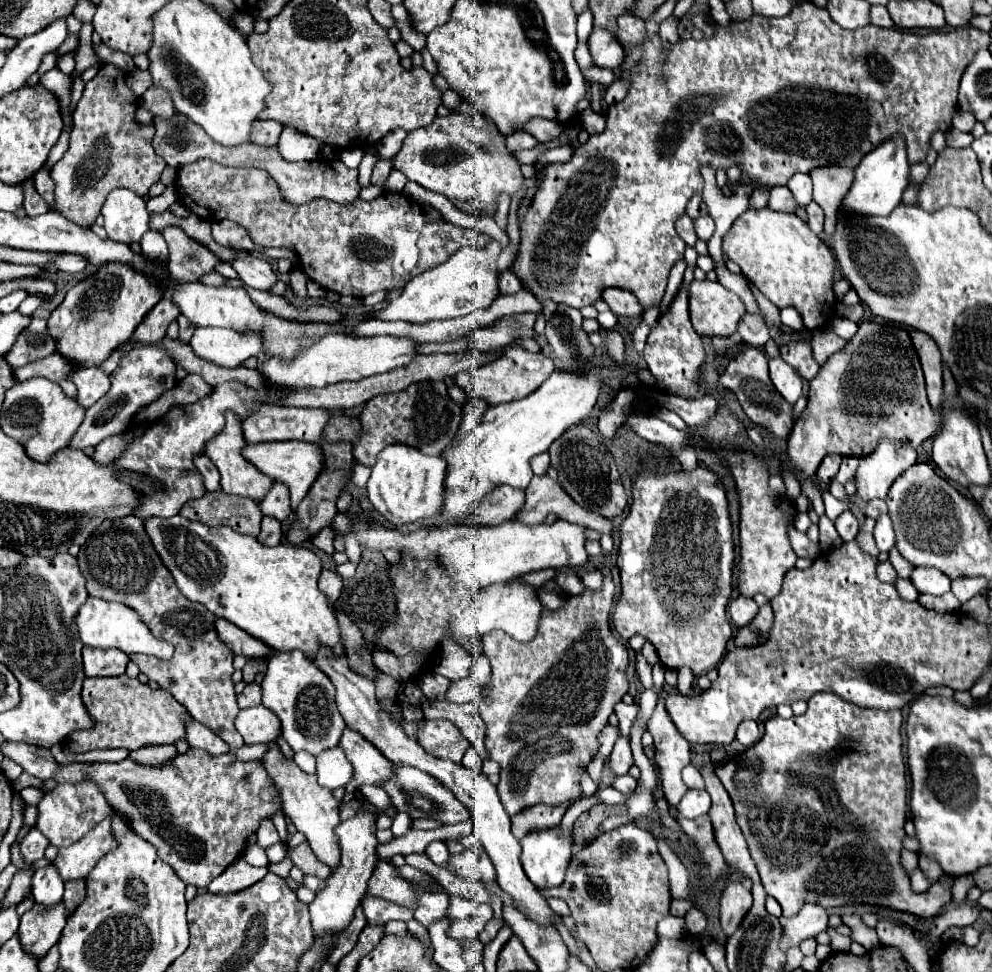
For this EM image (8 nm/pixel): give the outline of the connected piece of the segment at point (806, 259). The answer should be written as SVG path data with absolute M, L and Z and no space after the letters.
M767 207L745 211L735 219L723 239L723 251L741 267L741 273L779 309L795 307L809 331L829 323L835 307L833 273L837 269L835 255L817 237L809 225L795 213L777 213Z

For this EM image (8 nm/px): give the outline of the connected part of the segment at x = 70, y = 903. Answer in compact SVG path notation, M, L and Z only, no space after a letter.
M75 879L75 881L65 883L63 901L65 901L69 913L73 913L73 909L83 901L83 897L85 897L85 881L83 879Z

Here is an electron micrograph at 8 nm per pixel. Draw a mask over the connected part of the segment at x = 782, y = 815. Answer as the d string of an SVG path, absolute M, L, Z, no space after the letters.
M815 693L809 699L809 709L805 715L791 717L791 719L771 717L765 723L765 735L759 743L749 747L739 757L731 759L727 765L721 765L715 769L717 777L721 779L723 787L727 789L727 793L735 805L737 825L741 827L741 831L747 839L749 853L751 853L751 857L757 865L757 871L761 875L761 883L763 883L767 895L773 895L779 901L779 905L783 907L783 917L787 917L787 919L795 917L802 905L807 902L817 902L825 905L825 907L849 905L849 903L871 903L871 905L875 903L875 905L891 907L897 911L907 911L907 913L913 913L919 917L939 915L941 909L951 903L951 885L947 887L943 883L937 883L937 885L933 885L933 889L927 889L925 893L917 895L911 891L909 877L905 875L905 871L899 865L901 839L905 835L903 823L905 823L905 815L907 815L907 789L905 789L907 781L905 781L905 763L903 763L903 755L901 755L901 743L903 743L901 741L901 723L903 723L903 717L901 717L899 709L893 709L893 711L865 709L865 707L849 703L849 701L845 701L833 693Z

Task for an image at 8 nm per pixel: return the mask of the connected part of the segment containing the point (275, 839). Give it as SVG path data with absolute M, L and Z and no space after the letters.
M263 819L261 825L259 825L259 829L257 829L257 843L261 847L269 847L273 843L279 843L279 835L277 835L277 831L275 831L275 827L273 827L273 823L269 819Z

